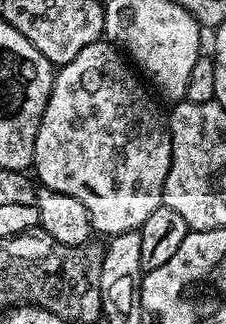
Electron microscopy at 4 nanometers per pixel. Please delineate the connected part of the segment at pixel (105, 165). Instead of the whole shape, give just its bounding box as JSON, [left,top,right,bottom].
[32,39,172,235]

